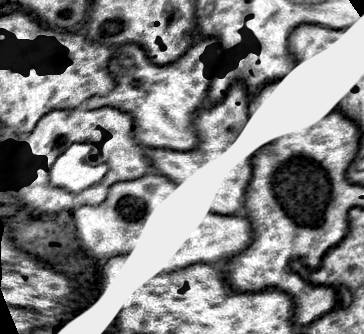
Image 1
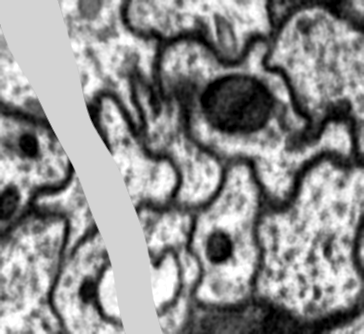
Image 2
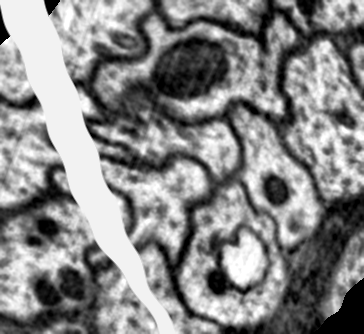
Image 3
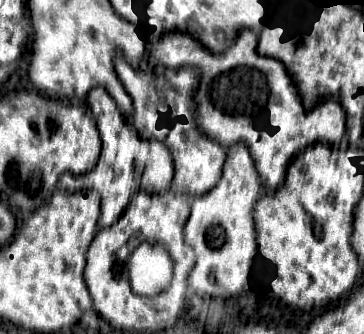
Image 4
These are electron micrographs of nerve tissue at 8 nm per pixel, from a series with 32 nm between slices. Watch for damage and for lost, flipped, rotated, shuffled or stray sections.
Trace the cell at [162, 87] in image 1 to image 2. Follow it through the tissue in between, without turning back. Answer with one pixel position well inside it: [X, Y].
[132, 179]

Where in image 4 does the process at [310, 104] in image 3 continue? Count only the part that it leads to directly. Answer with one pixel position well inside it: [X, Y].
[305, 257]

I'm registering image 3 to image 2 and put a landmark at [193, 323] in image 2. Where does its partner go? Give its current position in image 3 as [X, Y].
[294, 271]

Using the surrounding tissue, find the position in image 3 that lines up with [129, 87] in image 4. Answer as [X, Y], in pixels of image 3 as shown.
[107, 135]

